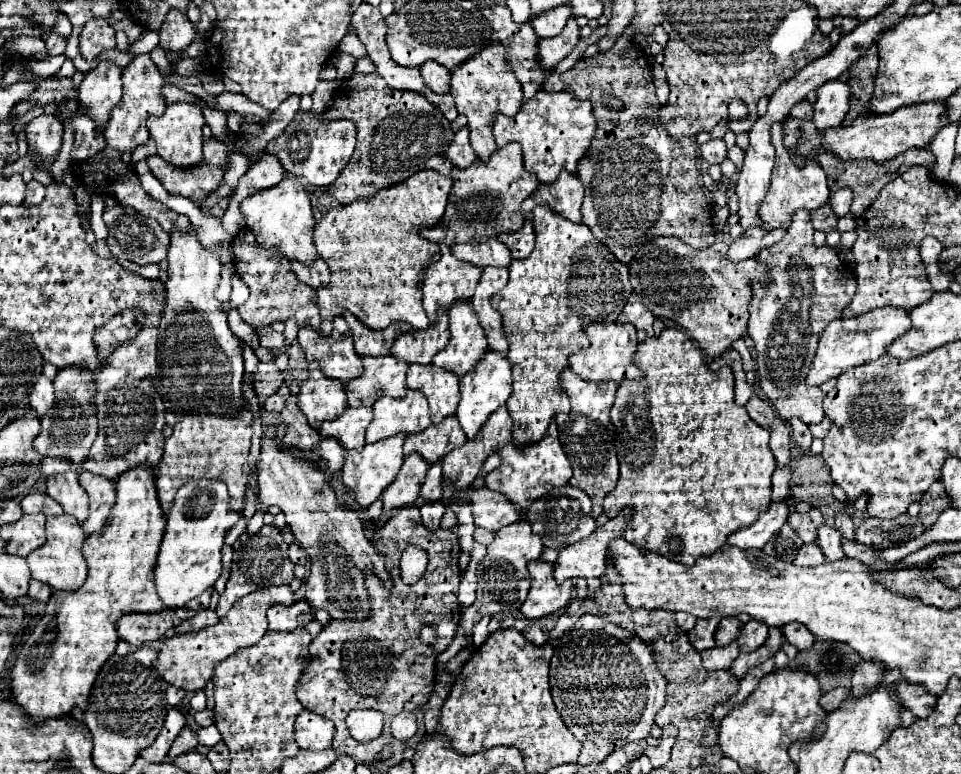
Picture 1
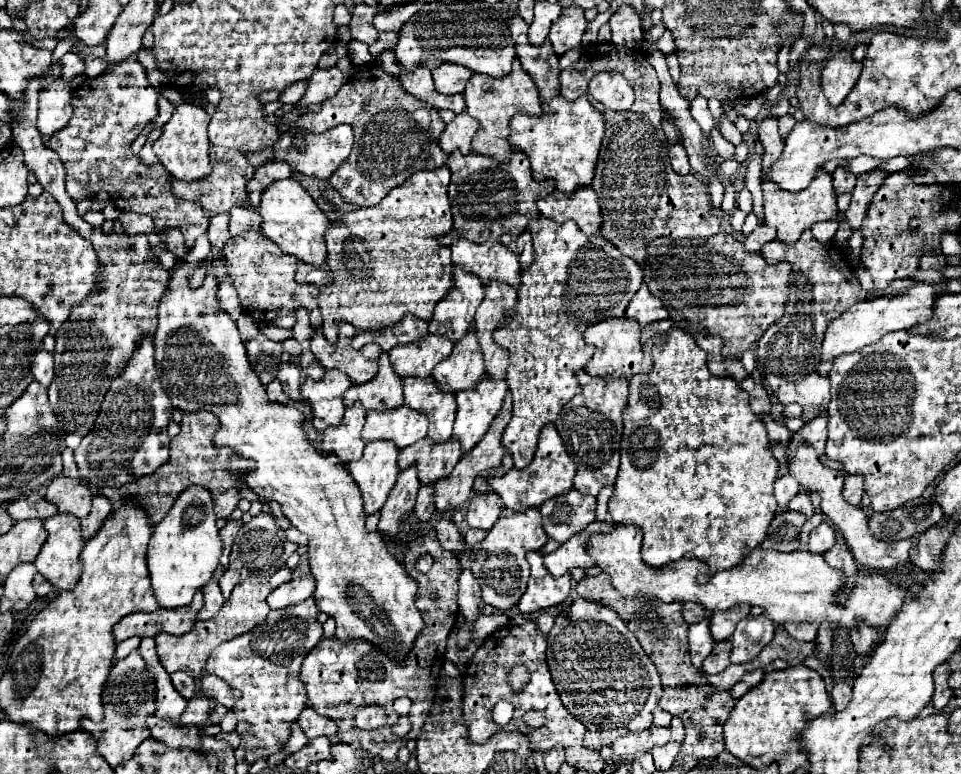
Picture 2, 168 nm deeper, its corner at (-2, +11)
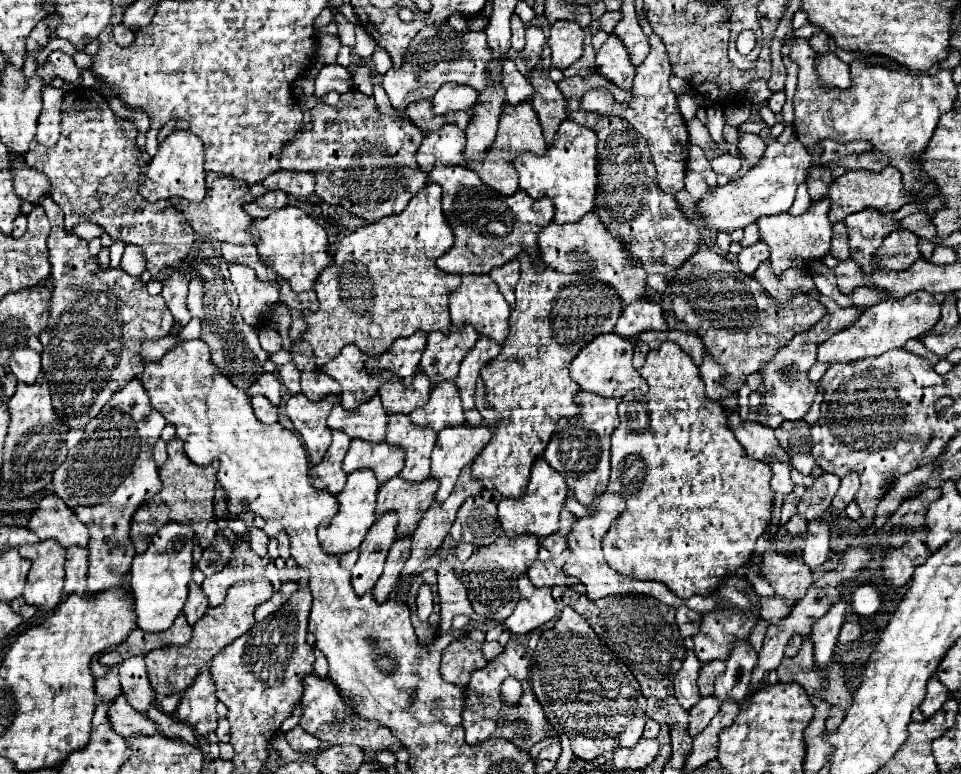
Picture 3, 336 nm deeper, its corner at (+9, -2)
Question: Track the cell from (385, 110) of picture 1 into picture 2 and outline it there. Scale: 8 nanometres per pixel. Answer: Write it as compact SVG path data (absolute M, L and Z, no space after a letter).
M382 75L380 79L350 79L346 81L340 91L322 103L322 109L318 113L304 113L300 115L300 119L296 123L278 123L278 131L286 133L290 129L304 129L308 133L324 133L340 123L346 123L352 127L354 131L354 147L350 157L338 167L338 171L332 173L330 177L330 185L350 203L358 205L358 207L374 207L378 205L388 193L390 189L402 185L410 175L414 175L416 171L424 171L424 169L438 169L446 163L448 155L440 149L438 145L438 137L442 135L442 127L444 121L438 117L438 111L432 107L428 109L428 105L420 99L416 99L414 95L408 95L404 91L404 87L400 87L400 81L396 77L390 75Z

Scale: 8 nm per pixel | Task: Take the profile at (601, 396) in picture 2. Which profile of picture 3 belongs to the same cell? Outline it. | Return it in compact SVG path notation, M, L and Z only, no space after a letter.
M579 392L577 404L581 412L573 418L561 418L557 422L557 428L545 450L547 462L565 478L573 498L585 506L593 504L593 500L601 492L605 492L609 482L609 440L619 424L619 402L621 400L617 398L603 398L591 392Z

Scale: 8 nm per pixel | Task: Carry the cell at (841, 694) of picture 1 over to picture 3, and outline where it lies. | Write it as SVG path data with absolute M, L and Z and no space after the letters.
M833 706L833 708L831 708L831 712L829 712L829 718L825 720L827 730L829 730L829 732L833 732L833 730L841 724L841 720L843 720L843 718L845 718L845 710L843 710L843 708Z

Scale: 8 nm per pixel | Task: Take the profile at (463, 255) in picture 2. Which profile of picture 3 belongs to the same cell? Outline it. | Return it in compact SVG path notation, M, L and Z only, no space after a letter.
M461 274L461 286L455 288L449 294L449 312L451 312L451 324L453 328L459 328L463 324L475 326L479 334L495 338L499 344L503 344L507 332L509 332L509 304L501 296L501 290L497 284L493 284L493 278L489 274L473 276L473 274Z

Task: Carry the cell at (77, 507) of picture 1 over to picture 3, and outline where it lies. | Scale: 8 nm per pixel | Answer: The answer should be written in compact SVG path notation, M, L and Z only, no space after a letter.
M47 494L47 506L39 506L31 520L29 520L29 528L33 532L37 532L37 536L41 540L53 538L57 542L61 542L65 548L79 544L85 546L89 540L89 532L85 528L85 524L81 524L81 520L77 520L75 512L65 506L65 502L57 496L57 494Z

